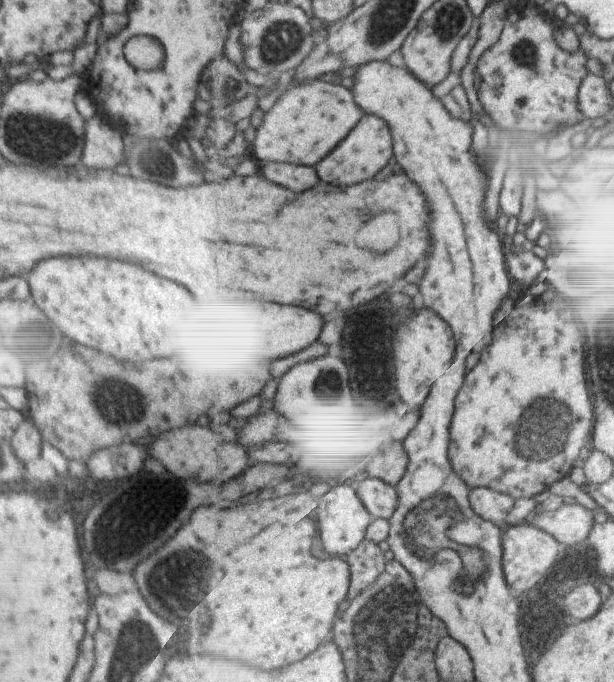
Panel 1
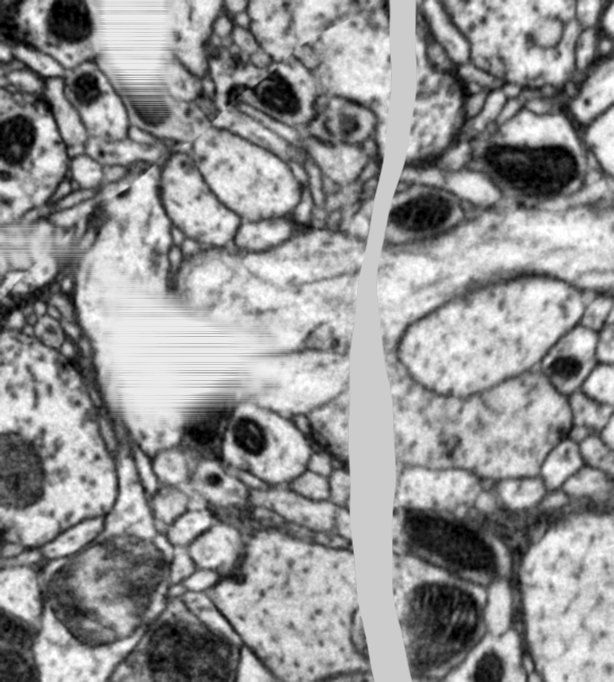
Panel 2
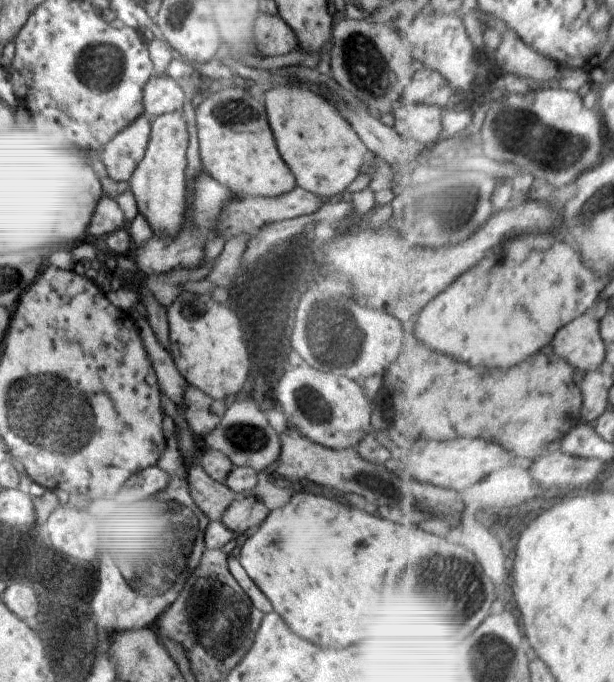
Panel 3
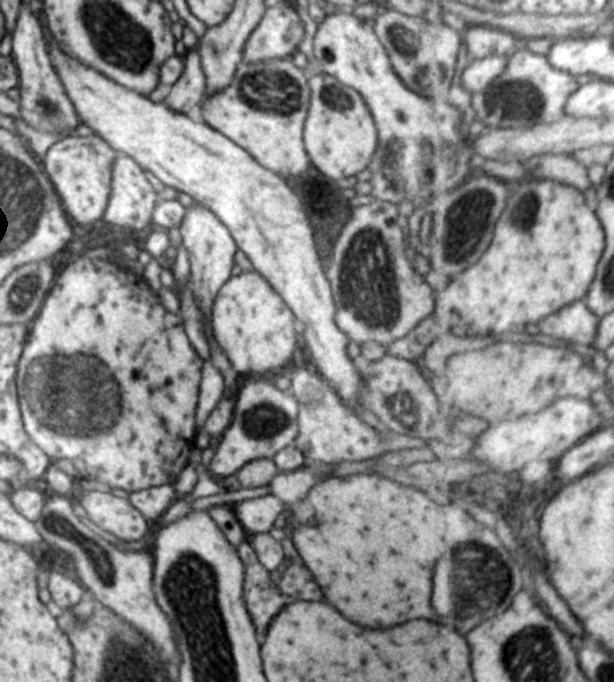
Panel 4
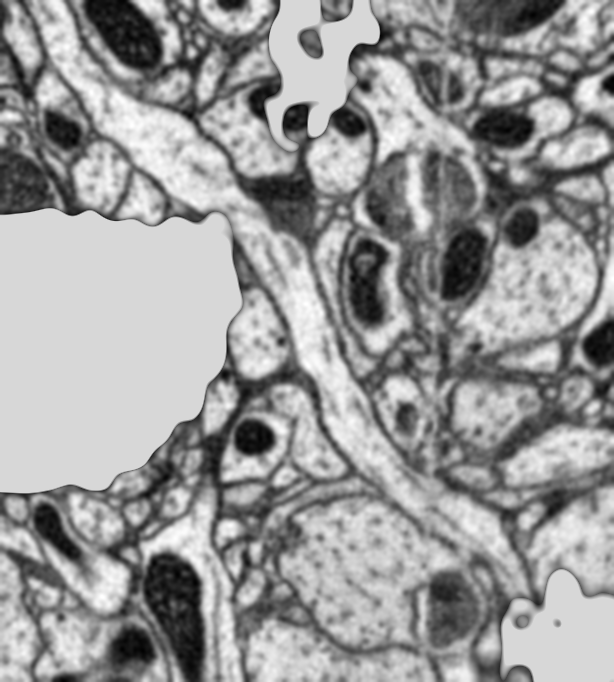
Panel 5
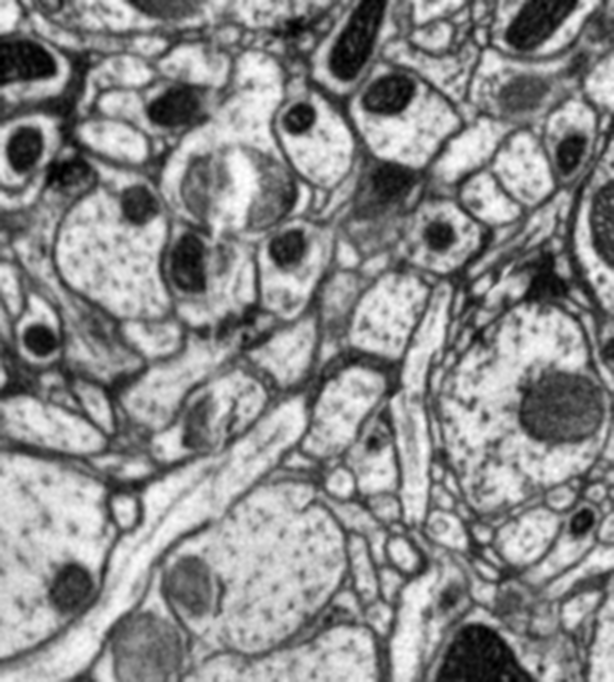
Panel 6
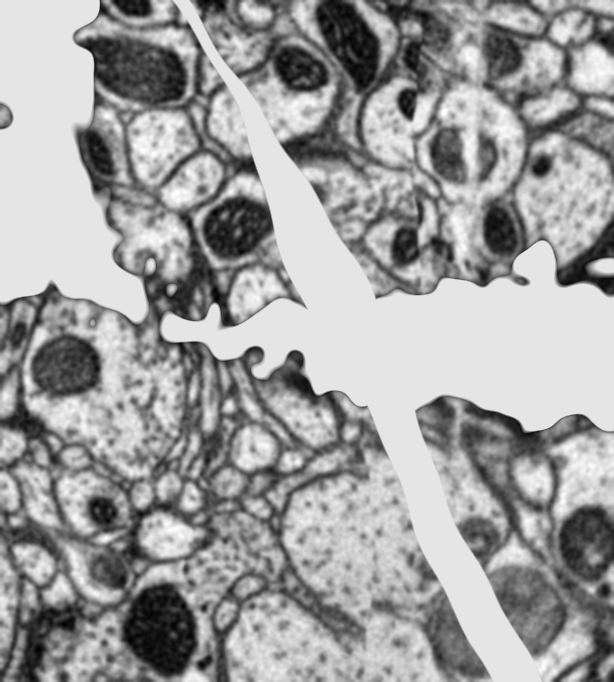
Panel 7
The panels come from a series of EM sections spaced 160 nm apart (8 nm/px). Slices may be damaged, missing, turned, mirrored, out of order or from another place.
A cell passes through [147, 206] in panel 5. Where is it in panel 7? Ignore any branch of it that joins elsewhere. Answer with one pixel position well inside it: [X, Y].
[201, 177]

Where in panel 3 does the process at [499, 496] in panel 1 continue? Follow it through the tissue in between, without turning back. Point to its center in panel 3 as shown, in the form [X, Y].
[152, 480]

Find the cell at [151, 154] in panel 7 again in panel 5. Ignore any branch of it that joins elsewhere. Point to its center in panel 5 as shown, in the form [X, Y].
[99, 178]

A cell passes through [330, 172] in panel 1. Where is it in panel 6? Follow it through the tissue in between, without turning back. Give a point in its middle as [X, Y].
[403, 121]

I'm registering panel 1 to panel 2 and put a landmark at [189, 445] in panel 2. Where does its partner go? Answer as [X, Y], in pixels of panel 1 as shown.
[384, 391]

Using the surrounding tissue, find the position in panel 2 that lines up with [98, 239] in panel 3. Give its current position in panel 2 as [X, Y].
[48, 292]

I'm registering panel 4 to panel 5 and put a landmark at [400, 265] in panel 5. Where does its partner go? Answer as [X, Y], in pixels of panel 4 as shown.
[401, 241]

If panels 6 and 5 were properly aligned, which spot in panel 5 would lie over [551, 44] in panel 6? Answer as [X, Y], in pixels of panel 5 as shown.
[108, 46]

